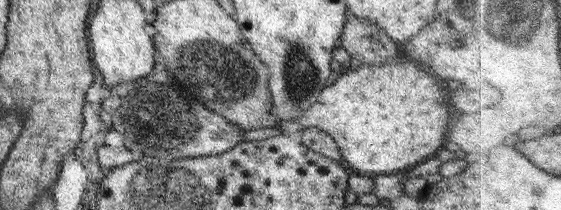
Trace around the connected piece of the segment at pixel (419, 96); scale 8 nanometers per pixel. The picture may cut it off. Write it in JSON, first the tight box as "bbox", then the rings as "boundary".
{"bbox":[280,55,451,177],"boundary":[[[399,55],[394,61],[382,65],[362,65],[354,70],[345,68],[333,84],[320,91],[313,105],[303,110],[295,120],[291,118],[282,123],[280,130],[289,133],[315,127],[335,140],[351,172],[374,177],[379,174],[397,174],[427,161],[429,157],[433,158],[437,153],[435,149],[441,149],[443,145],[443,133],[447,133],[449,121],[451,109],[443,81],[429,77],[423,65]]]}

